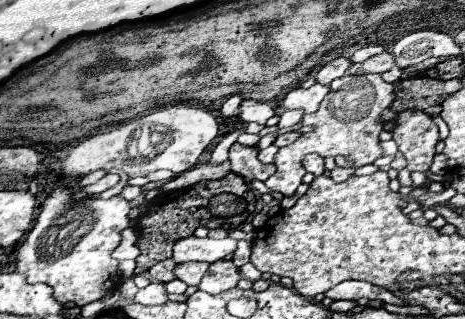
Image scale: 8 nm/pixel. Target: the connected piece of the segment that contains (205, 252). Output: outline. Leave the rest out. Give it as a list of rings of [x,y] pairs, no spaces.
[[[180,238],[173,246],[172,259],[176,263],[187,261],[216,262],[222,258],[228,258],[236,250],[234,238],[224,240],[212,240],[212,238]]]

